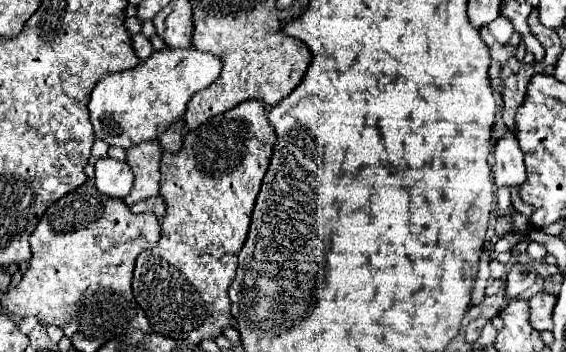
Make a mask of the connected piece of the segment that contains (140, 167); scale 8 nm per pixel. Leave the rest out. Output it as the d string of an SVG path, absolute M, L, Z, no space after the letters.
M145 141L127 149L127 163L135 173L133 189L123 199L127 205L159 195L159 159L161 159L159 141Z

